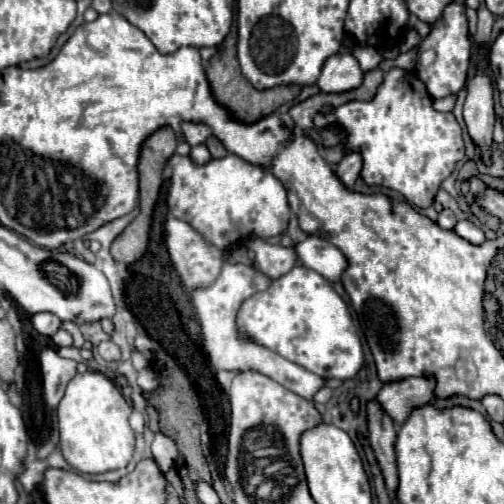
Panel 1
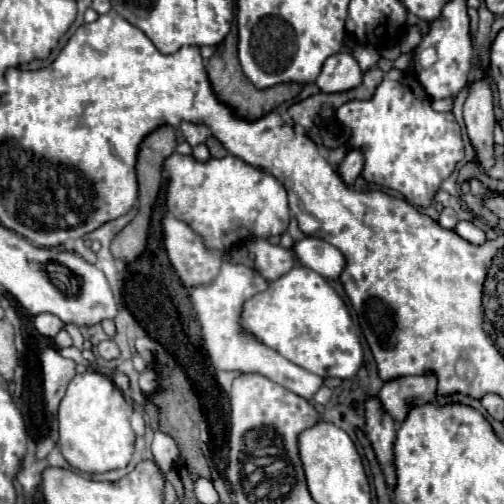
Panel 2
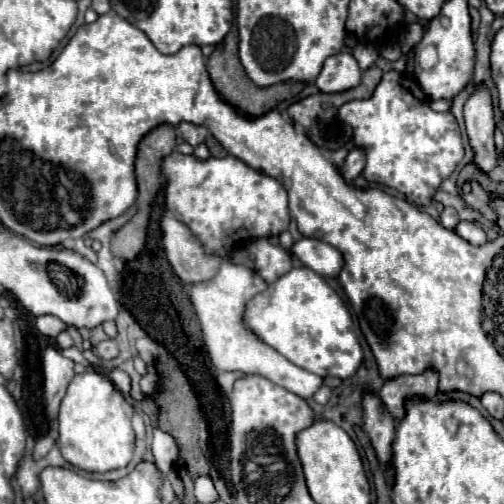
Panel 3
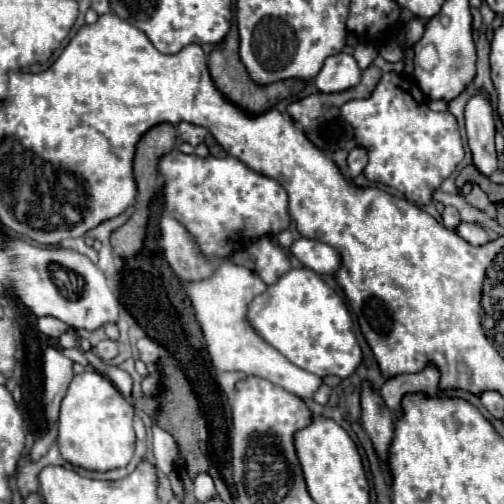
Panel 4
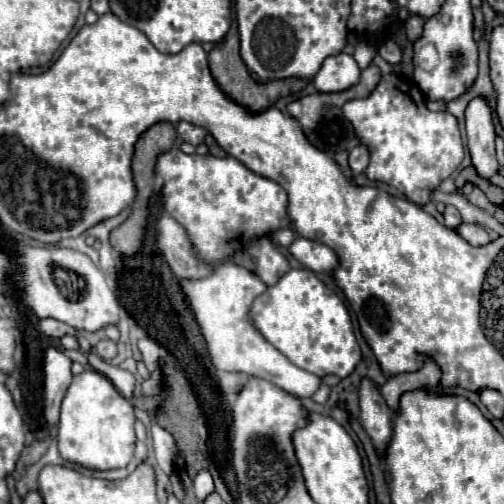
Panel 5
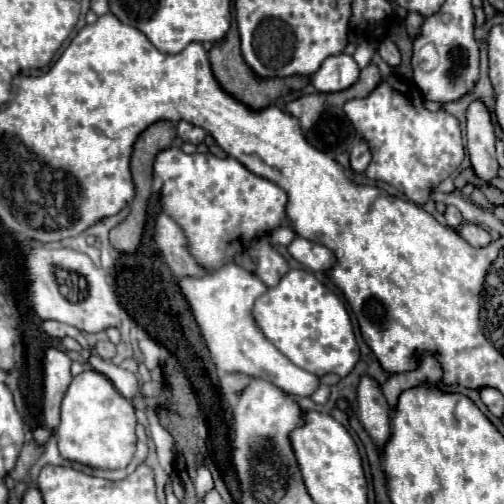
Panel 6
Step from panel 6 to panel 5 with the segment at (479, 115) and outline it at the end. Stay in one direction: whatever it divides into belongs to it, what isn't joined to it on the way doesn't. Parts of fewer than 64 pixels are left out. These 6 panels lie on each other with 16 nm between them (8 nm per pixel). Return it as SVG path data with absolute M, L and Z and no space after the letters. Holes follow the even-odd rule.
M476 96L466 106L466 136L472 154L472 166L480 176L490 178L498 170L496 150L494 150L494 120L492 108L484 96Z

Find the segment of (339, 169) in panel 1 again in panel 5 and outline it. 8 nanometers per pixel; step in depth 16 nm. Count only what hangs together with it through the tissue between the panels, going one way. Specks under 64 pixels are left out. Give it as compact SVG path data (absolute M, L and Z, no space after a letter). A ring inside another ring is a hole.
M362 144L354 146L350 156L348 156L348 168L350 168L350 174L356 176L360 172L364 172L364 168L368 166L368 148L364 148Z

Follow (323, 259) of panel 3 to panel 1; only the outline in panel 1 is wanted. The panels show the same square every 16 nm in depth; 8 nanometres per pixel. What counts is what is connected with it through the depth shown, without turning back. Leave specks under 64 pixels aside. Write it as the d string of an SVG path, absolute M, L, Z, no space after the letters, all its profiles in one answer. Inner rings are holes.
M308 236L304 242L298 242L296 252L306 268L320 272L330 282L340 282L348 266L346 256L332 242L320 236Z

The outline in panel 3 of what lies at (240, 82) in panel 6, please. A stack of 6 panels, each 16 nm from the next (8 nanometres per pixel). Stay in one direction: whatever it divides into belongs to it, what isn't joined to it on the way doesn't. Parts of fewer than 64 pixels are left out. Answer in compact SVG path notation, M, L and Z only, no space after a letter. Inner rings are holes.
M230 32L222 44L216 46L216 52L208 58L208 74L210 74L210 80L216 88L216 92L220 94L220 98L224 102L228 102L230 106L234 106L240 114L248 116L248 118L258 118L270 110L274 110L280 102L292 98L290 90L284 86L284 84L276 84L272 88L256 88L248 76L244 76L244 70L240 68L240 60L236 56L238 52L238 40L236 40L236 32Z

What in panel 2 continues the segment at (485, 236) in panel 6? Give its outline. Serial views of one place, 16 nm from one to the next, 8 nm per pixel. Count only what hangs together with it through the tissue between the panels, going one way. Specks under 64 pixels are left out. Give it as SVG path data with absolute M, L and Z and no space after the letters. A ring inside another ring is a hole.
M460 220L460 222L456 224L454 232L456 232L458 236L462 236L464 240L468 240L470 244L484 244L484 242L486 242L486 234L484 234L484 230L478 228L476 224L468 222L468 220Z

